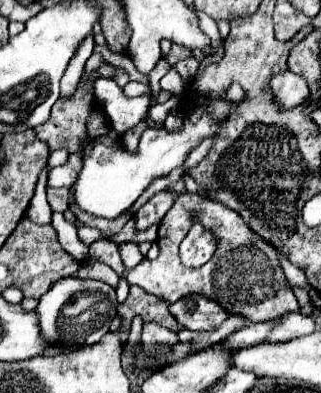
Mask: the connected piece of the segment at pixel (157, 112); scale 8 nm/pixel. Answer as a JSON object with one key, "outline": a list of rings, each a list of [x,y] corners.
{"outline":[[[171,95],[169,100],[167,100],[165,103],[158,103],[156,105],[151,106],[148,111],[149,116],[154,122],[164,123],[169,112],[173,107],[175,107],[178,100],[178,97],[176,97],[175,95]]]}

